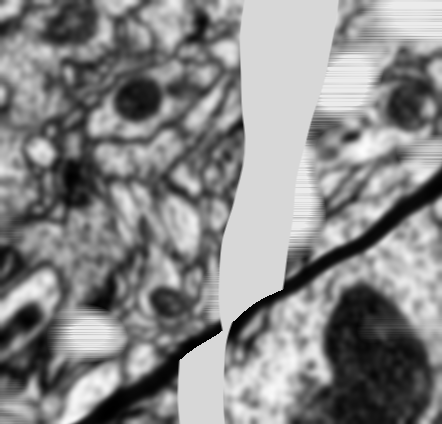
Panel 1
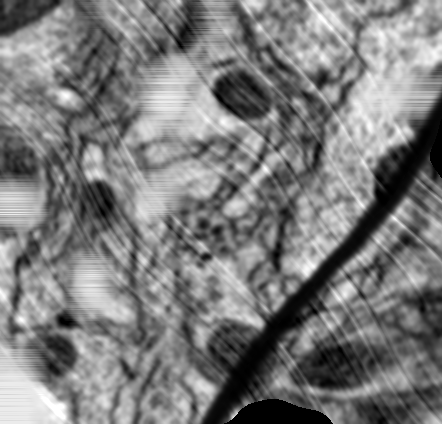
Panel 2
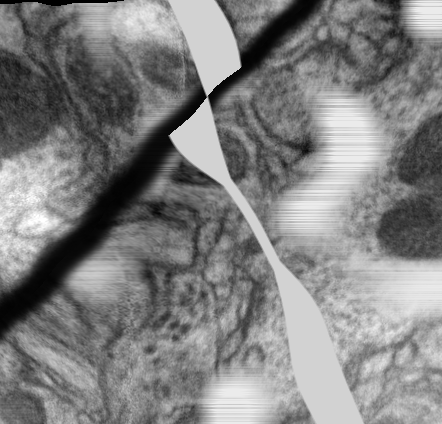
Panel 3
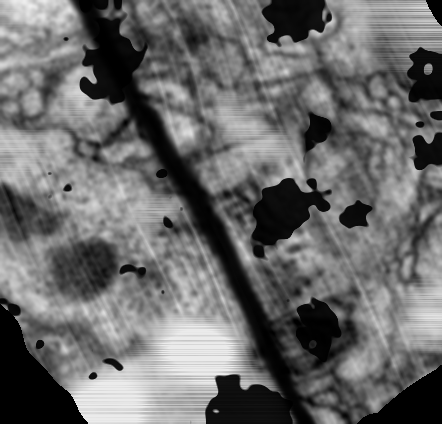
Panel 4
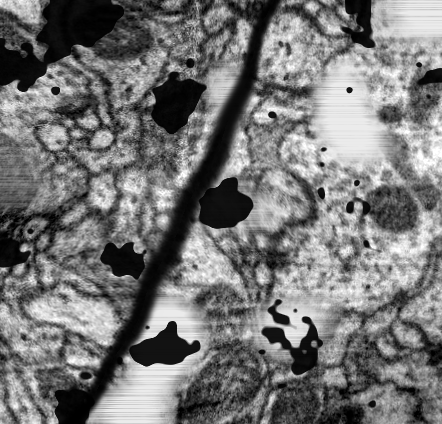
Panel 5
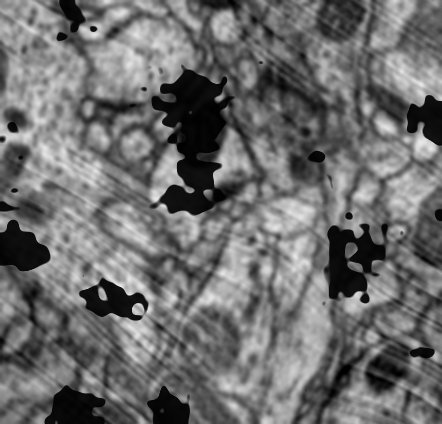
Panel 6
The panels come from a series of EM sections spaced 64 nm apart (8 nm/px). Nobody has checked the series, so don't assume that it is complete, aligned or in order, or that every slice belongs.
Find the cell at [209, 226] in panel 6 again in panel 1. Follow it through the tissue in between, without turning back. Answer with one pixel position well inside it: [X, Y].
[194, 279]

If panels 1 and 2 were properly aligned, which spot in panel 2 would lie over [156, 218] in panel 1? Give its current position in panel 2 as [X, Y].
[172, 152]

